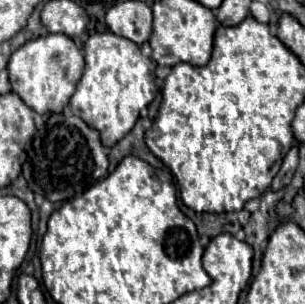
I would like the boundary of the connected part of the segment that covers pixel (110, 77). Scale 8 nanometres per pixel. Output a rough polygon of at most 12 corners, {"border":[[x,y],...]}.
{"border":[[90,35],[74,115],[112,147],[154,99],[156,63]]}

